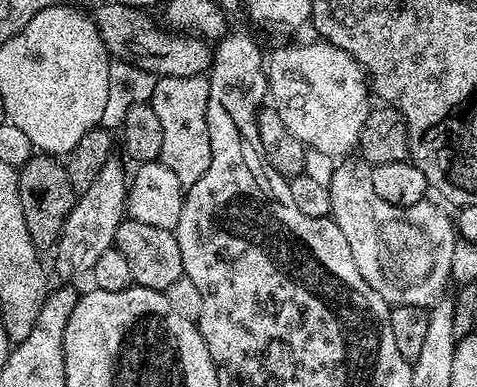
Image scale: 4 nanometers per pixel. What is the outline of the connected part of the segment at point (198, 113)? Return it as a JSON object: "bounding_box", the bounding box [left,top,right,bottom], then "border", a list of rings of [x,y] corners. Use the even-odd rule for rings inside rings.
{"bounding_box":[152,76,211,189],"border":[[[207,76],[163,77],[157,82],[152,98],[160,107],[166,145],[159,160],[163,168],[175,178],[181,188],[189,189],[202,179],[211,165],[211,137],[208,135],[207,109],[210,100],[210,80]],[[202,83],[202,87],[198,87]],[[193,87],[198,87],[194,91]],[[198,95],[198,99],[194,99]]]}

